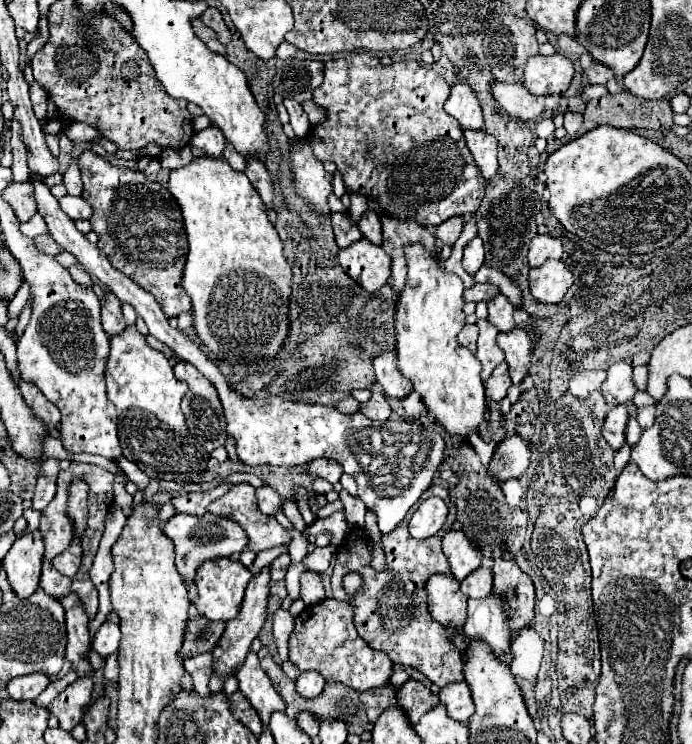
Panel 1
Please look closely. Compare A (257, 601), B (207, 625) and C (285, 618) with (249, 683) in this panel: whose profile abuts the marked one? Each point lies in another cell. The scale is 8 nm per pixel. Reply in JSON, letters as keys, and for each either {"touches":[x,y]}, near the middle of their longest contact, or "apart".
{"A":{"touches":[242,663]},"B":"apart","C":"apart"}

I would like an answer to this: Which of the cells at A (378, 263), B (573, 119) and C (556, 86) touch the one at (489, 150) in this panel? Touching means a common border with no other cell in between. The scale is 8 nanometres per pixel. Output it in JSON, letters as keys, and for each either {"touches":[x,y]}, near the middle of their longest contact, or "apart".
{"A":"apart","B":"apart","C":"apart"}

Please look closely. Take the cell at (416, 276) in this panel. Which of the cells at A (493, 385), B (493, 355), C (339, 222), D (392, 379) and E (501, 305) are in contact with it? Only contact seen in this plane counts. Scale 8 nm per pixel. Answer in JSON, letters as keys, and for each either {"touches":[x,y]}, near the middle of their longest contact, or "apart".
{"A":{"touches":[484,388]},"B":{"touches":[481,367]},"C":"apart","D":{"touches":[402,371]},"E":"apart"}

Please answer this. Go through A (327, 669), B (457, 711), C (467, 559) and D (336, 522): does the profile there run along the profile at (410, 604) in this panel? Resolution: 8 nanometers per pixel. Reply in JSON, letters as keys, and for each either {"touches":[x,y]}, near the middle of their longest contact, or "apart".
{"A":{"touches":[358,632]},"B":{"touches":[452,682]},"C":{"touches":[445,556]},"D":{"touches":[343,538]}}

